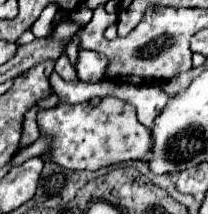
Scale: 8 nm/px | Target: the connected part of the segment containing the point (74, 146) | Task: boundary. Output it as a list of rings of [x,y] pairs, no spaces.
[[[104,97],[98,105],[64,103],[54,109],[40,111],[36,121],[38,121],[38,129],[44,135],[50,135],[50,149],[44,157],[72,171],[80,171],[80,169],[98,171],[102,167],[140,159],[148,155],[152,141],[148,129],[140,125],[140,121],[136,119],[134,107],[116,97]]]

